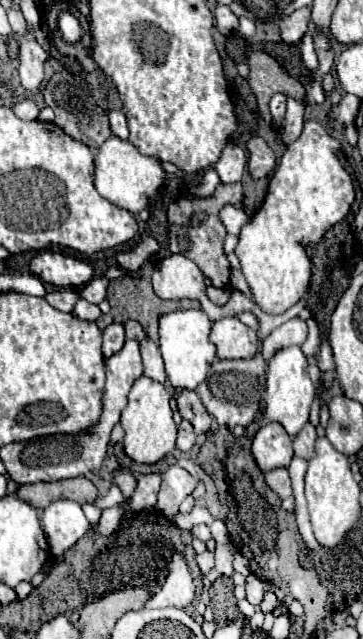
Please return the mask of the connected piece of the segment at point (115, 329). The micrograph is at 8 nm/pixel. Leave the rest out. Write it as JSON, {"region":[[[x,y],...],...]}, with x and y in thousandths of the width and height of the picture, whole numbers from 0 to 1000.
{"region":[[[303,507],[287,516],[287,538],[281,538],[281,554],[292,560],[303,560],[309,554],[331,551],[336,541],[347,535],[347,523],[342,523],[342,510],[336,507]]]}

